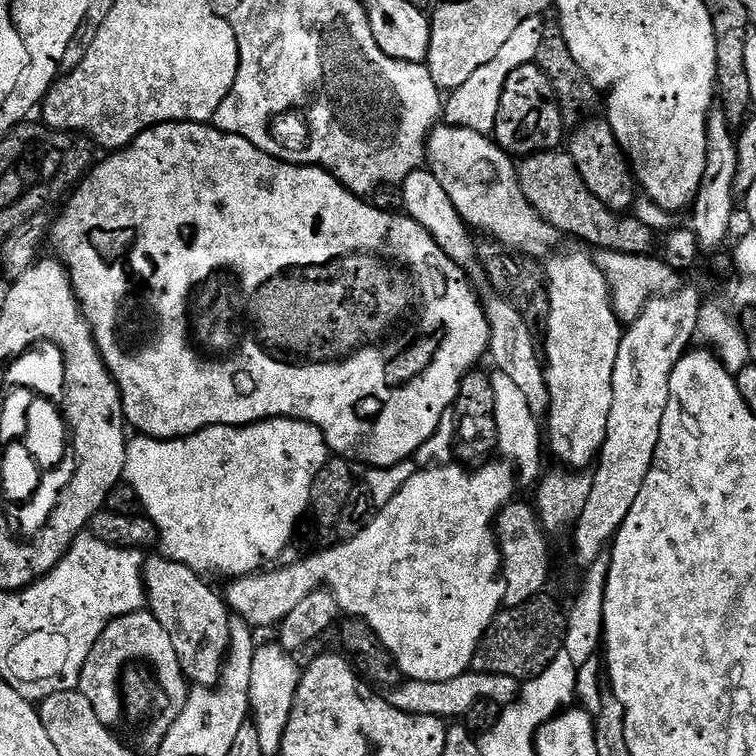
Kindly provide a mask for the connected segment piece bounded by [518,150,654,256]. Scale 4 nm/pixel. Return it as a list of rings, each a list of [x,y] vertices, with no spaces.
[[[566,150],[536,152],[533,156],[523,157],[518,164],[518,183],[521,190],[524,191],[525,198],[528,199],[530,206],[536,213],[565,237],[577,236],[578,239],[585,240],[588,244],[593,244],[593,249],[606,252],[621,252],[631,256],[646,256],[653,251],[653,229],[643,224],[635,214],[621,214],[607,208],[587,188],[586,182],[582,182],[582,174],[578,174],[578,166],[574,166],[574,158]]]

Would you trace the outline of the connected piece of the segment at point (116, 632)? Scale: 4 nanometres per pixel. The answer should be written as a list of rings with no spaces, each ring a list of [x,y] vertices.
[[[148,610],[131,612],[108,623],[106,630],[97,638],[96,644],[90,650],[80,671],[78,690],[86,698],[90,698],[90,706],[98,714],[101,722],[107,726],[115,726],[114,724],[120,720],[122,677],[126,669],[137,662],[150,666],[159,691],[161,688],[176,706],[182,705],[188,697],[190,681],[184,675],[178,650],[174,650],[174,642],[170,642],[170,634],[162,626],[162,622],[158,622],[158,618],[154,618]]]

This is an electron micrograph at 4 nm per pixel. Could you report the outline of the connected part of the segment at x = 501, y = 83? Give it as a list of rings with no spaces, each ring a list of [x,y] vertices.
[[[535,19],[522,22],[522,26],[518,26],[518,30],[510,34],[508,41],[502,45],[502,50],[498,50],[498,54],[494,54],[494,58],[490,58],[486,66],[474,70],[474,74],[470,74],[470,79],[462,82],[462,86],[447,93],[442,104],[442,116],[447,123],[453,128],[465,128],[485,134],[495,133],[498,106],[502,102],[502,90],[506,86],[506,78],[510,78],[510,74],[518,70],[518,66],[533,63],[539,57],[540,44],[544,40],[545,33],[540,32],[536,24],[539,23]]]

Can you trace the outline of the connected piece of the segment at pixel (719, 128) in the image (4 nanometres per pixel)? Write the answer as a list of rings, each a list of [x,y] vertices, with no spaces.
[[[714,106],[708,112],[707,120],[707,154],[702,165],[703,179],[700,182],[698,194],[694,200],[692,210],[691,233],[697,241],[697,245],[703,250],[714,250],[720,247],[729,230],[734,214],[734,182],[737,172],[737,141],[732,134],[730,121],[723,109]]]

